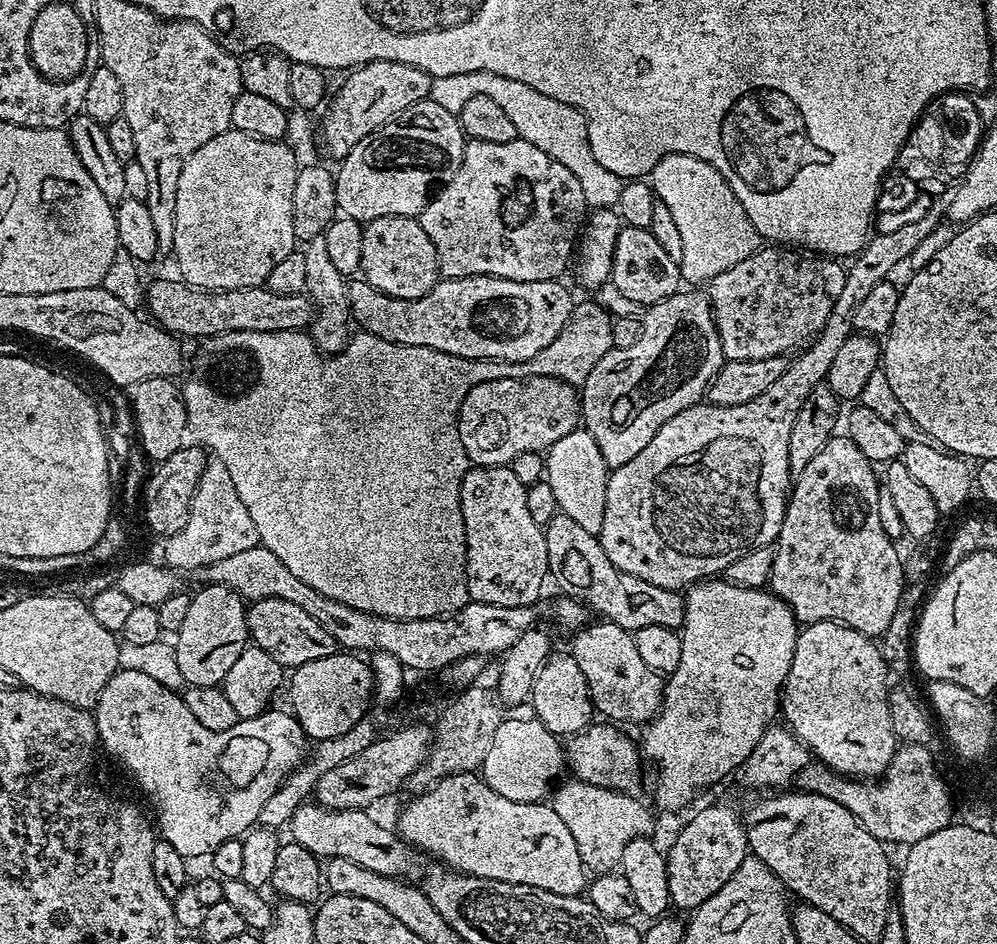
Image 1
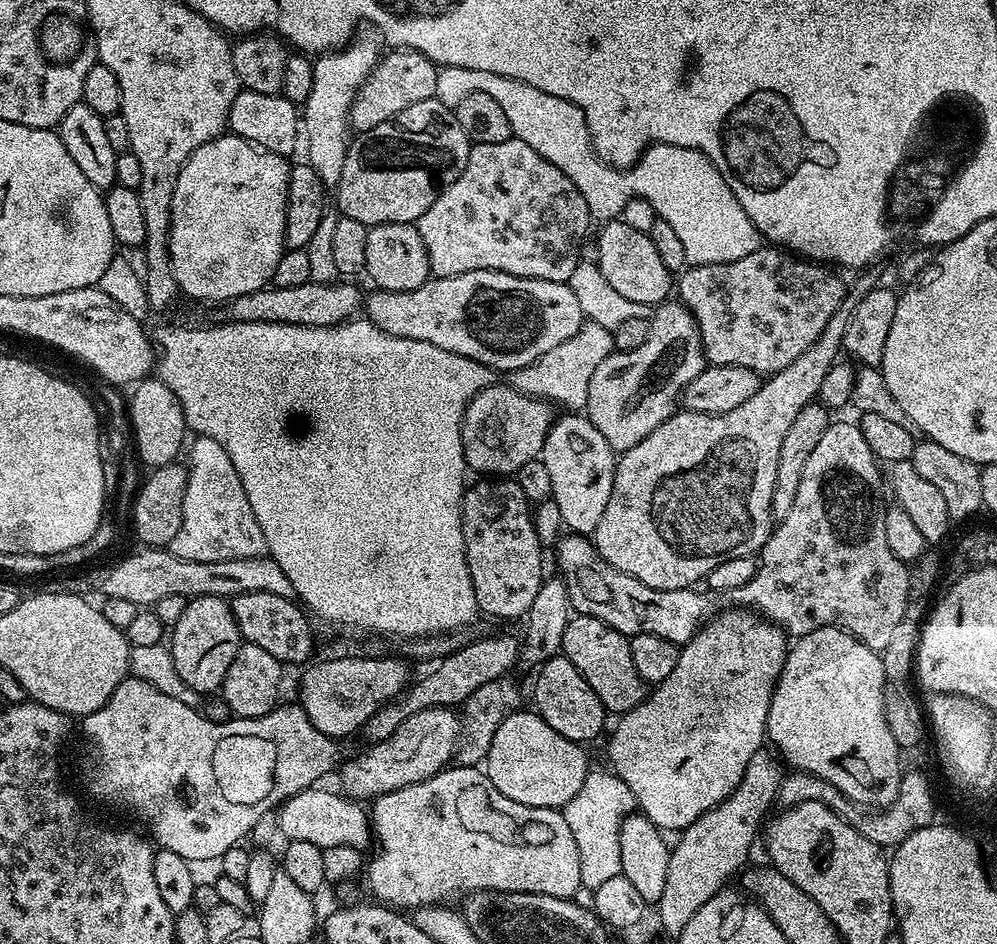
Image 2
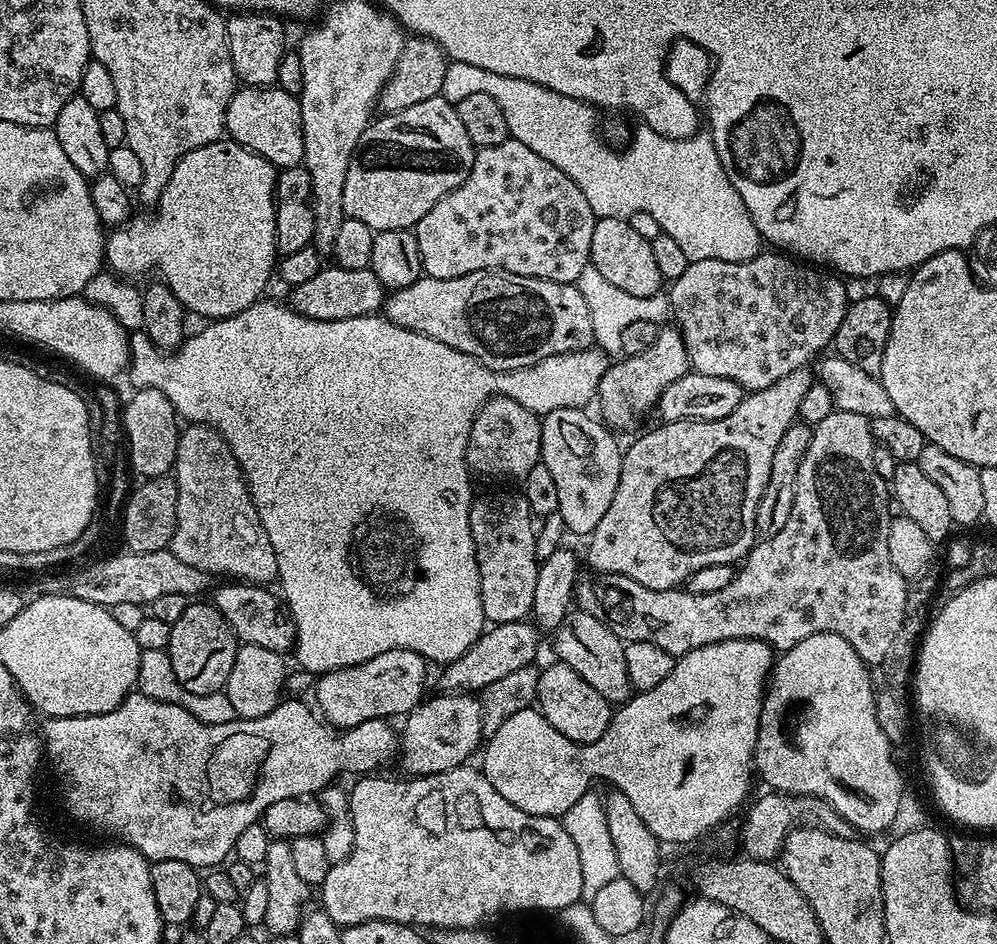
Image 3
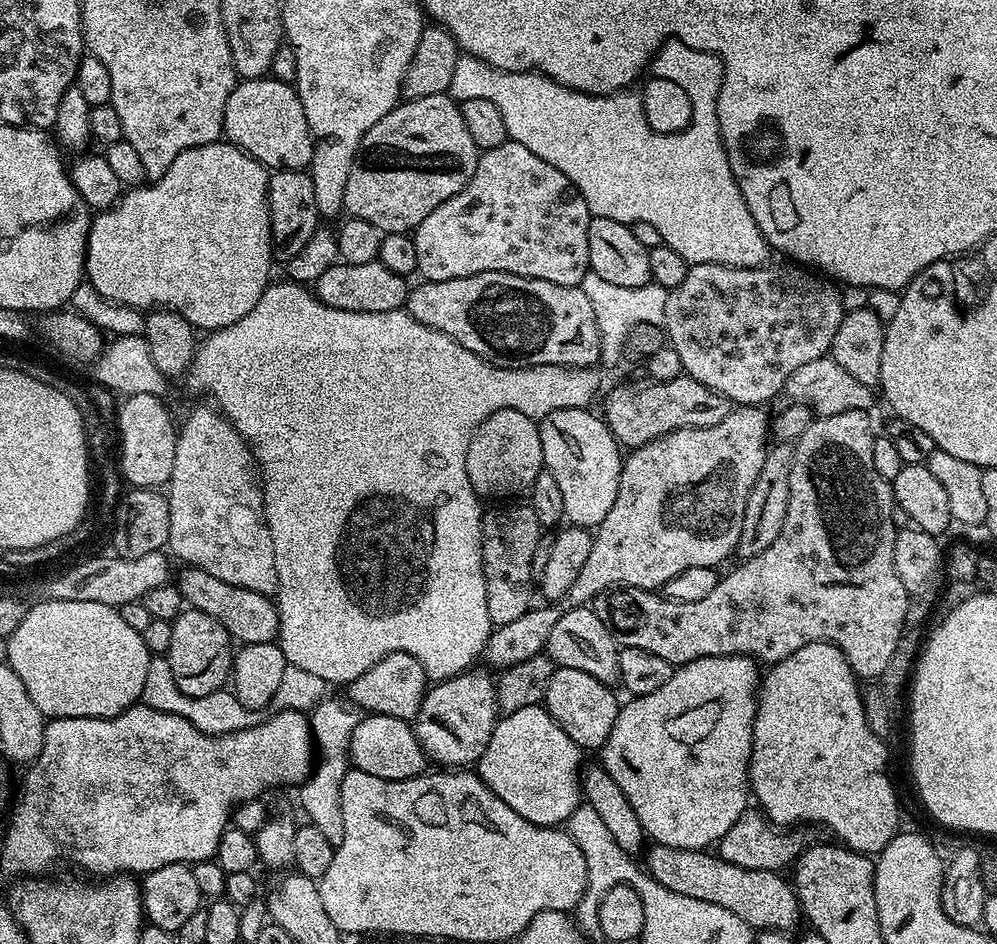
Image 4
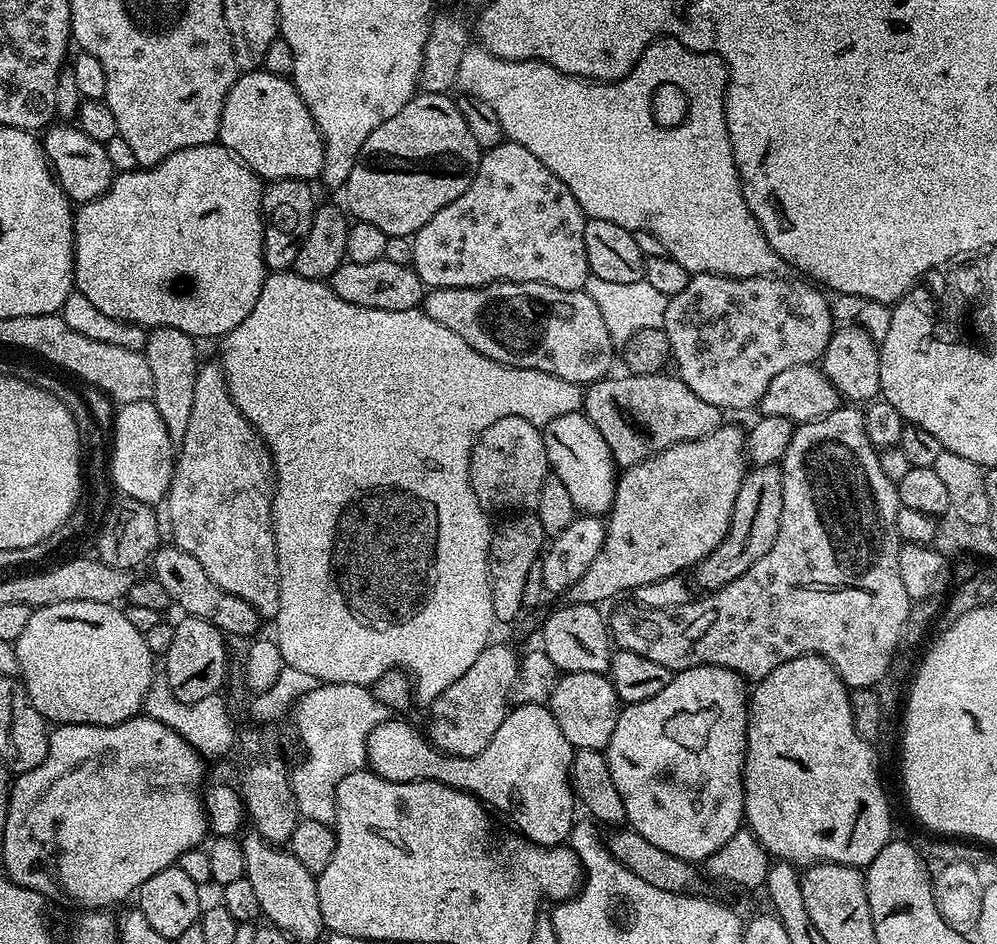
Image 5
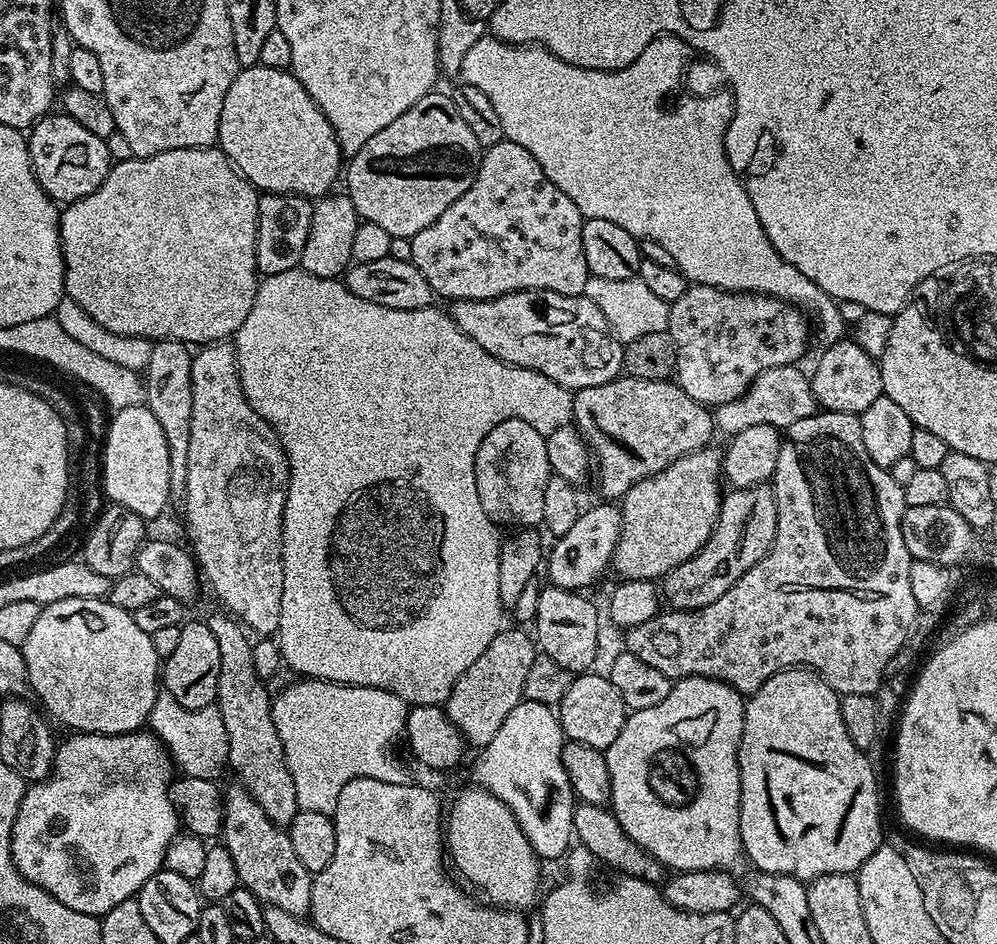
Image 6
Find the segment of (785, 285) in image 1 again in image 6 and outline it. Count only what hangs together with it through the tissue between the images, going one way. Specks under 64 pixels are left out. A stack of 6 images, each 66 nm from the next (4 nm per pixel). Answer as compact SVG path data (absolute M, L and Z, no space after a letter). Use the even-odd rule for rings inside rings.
M692 284L668 309L667 332L674 338L678 350L675 383L686 390L694 402L705 406L734 402L766 370L800 362L796 360L802 359L808 348L808 328L810 332L809 317L797 305L779 300L777 296L763 292L727 292L714 286Z

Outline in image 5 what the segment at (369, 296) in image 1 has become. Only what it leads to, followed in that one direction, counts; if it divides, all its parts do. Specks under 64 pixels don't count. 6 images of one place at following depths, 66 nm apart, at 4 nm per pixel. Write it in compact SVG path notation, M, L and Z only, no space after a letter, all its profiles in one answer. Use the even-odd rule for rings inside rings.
M509 280L484 284L480 288L434 288L425 295L422 311L434 318L434 322L442 322L446 330L454 330L454 334L470 342L470 346L474 346L478 354L486 354L486 358L499 364L542 370L581 386L605 379L613 371L614 345L610 332L606 330L606 322L602 322L598 306L594 306L594 298L590 298L583 290L571 292L558 290L558 286L546 286L542 282Z

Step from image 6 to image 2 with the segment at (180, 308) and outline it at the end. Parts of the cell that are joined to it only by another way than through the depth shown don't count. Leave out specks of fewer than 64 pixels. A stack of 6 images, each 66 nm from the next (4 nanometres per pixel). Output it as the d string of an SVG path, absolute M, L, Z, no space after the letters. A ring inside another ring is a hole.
M225 134L206 142L206 146L198 146L194 154L182 166L178 174L178 182L174 186L174 202L172 203L172 225L170 226L170 246L168 253L172 259L172 276L176 279L176 287L192 300L209 300L212 304L223 305L225 302L244 294L254 294L254 290L262 290L272 284L274 270L278 270L278 262L286 251L284 231L286 230L286 202L288 201L288 183L292 169L285 157L258 148L240 136Z

